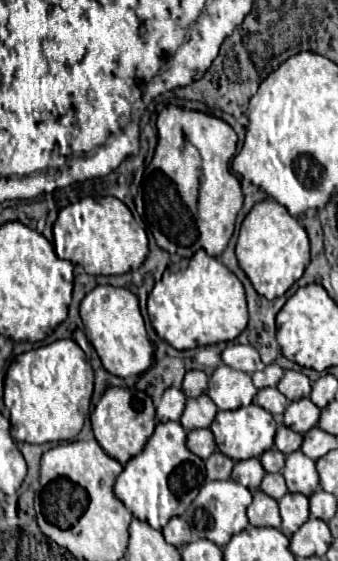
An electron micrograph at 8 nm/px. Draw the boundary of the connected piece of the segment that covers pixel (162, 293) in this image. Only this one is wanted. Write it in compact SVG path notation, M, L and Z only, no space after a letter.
M198 250L192 258L182 258L176 264L170 264L162 276L162 280L154 286L154 290L148 296L148 316L158 332L160 338L164 338L170 346L176 350L188 350L196 346L210 346L218 342L232 342L248 322L248 310L246 310L246 294L242 282L214 256L208 256L204 250Z

